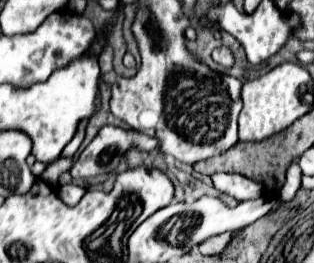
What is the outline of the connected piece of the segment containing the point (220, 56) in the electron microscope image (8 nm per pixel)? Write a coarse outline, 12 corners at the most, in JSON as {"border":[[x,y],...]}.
{"border":[[226,47],[214,49],[212,58],[220,65],[234,63],[230,49]]}

